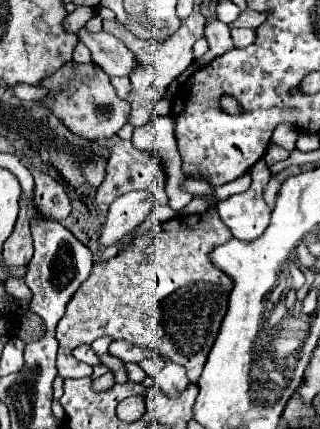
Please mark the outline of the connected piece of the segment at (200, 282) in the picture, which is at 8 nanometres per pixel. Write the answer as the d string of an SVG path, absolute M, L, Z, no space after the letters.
M216 210L194 216L176 216L164 224L158 224L152 232L134 240L134 244L122 254L110 258L108 262L94 264L90 278L80 286L66 306L66 314L56 326L58 338L58 374L63 379L91 376L93 368L73 359L72 350L80 344L90 344L100 336L112 340L126 340L140 348L152 348L166 360L182 364L192 382L198 380L212 342L220 330L220 322L228 308L228 294L232 290L232 280L216 270L208 260L208 252L222 242L232 238L230 230L224 226Z

